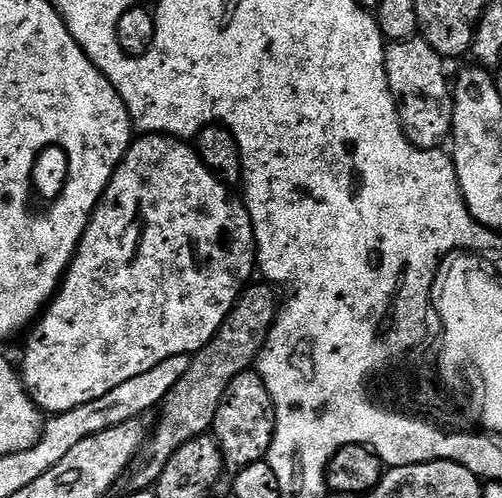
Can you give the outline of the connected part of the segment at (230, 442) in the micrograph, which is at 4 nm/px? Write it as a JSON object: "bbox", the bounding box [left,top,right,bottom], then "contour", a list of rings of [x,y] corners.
{"bbox":[213,369,275,472],"contour":[[[254,369],[246,370],[237,380],[225,388],[221,404],[217,408],[213,436],[219,442],[224,463],[238,472],[249,464],[257,464],[266,459],[275,435],[275,405],[265,388],[265,380]]]}

